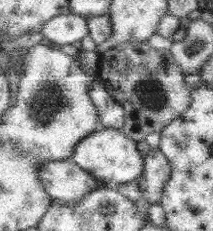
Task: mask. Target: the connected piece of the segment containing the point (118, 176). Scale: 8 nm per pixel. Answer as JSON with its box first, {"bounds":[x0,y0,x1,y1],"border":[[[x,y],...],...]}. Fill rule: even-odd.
{"bounds":[72,127,145,186],"border":[[[101,127],[90,137],[84,137],[74,150],[72,159],[101,182],[113,186],[138,181],[145,173],[145,157],[138,150],[138,141],[123,134],[120,129]]]}

